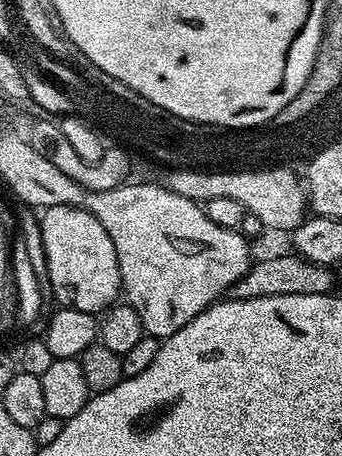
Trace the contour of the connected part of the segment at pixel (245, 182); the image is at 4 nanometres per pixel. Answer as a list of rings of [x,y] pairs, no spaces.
[[[282,164],[269,169],[226,170],[220,192],[228,200],[236,200],[247,214],[256,216],[267,231],[286,230],[293,232],[308,214],[308,199],[303,179],[298,178]]]

